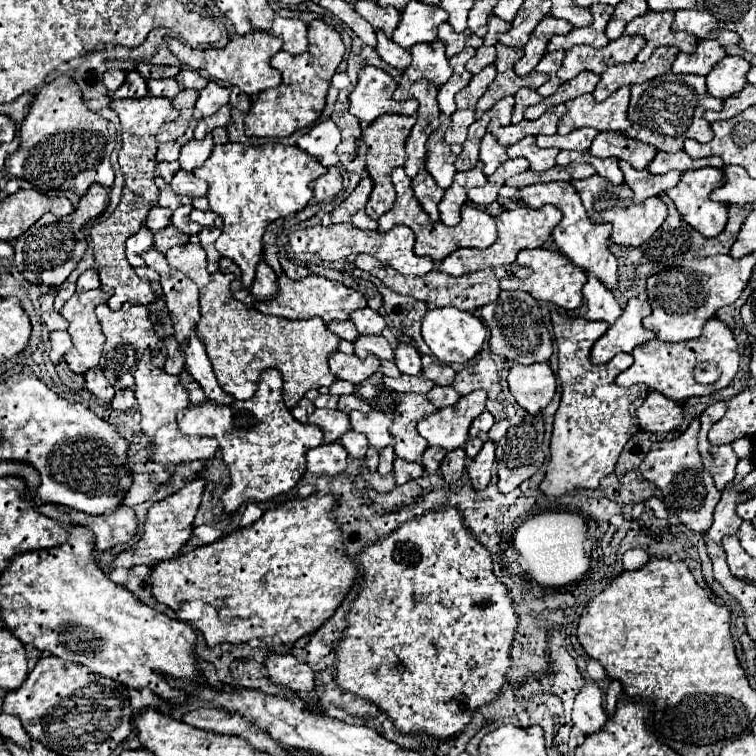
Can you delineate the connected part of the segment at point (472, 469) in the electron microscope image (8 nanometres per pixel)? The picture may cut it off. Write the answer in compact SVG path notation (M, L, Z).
M487 439L485 445L481 447L481 451L477 453L477 457L467 463L467 473L477 491L481 491L489 485L493 463L495 463L495 443L491 439Z

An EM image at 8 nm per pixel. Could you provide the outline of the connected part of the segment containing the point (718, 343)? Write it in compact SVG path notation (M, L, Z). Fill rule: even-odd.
M717 317L709 319L709 323L705 323L701 337L691 339L691 341L681 341L681 343L665 343L659 339L653 339L649 343L637 345L633 349L633 357L635 363L625 369L623 373L617 375L617 385L619 387L631 387L635 383L645 383L649 389L655 389L659 393L663 393L665 397L673 399L673 401L685 401L689 397L699 397L699 395L711 395L723 387L729 385L729 381L735 377L737 369L739 369L739 349L737 349L737 341L731 333L731 329L719 321ZM701 361L711 361L719 367L721 375L713 385L699 385L693 377L693 369L697 363Z

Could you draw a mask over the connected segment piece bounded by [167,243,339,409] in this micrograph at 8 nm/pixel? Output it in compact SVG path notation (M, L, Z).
M187 243L173 247L167 251L167 261L171 267L177 267L199 285L201 321L197 325L197 335L205 345L213 373L225 393L241 401L251 399L257 389L261 371L267 367L277 367L283 373L283 401L289 409L293 409L309 389L319 389L323 385L329 387L335 381L327 359L333 351L337 351L339 339L327 329L323 319L311 317L305 321L291 321L263 315L253 307L245 307L245 303L233 299L229 289L233 275L207 271L205 251L201 245Z

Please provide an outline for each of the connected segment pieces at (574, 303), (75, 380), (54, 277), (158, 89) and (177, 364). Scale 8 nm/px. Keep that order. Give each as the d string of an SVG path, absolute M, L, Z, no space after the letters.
M523 249L517 255L517 263L531 267L533 273L527 279L505 277L505 279L501 279L501 289L521 289L539 301L549 301L549 303L555 303L563 309L577 309L581 305L581 301L583 301L581 287L587 283L587 275L581 267L573 265L561 253L549 251L549 249Z
M63 359L55 365L55 369L57 369L59 379L61 379L69 389L83 389L83 387L85 387L85 377L73 373L73 371L67 367L67 363L65 363Z
M93 183L87 189L87 193L81 197L79 207L73 211L73 215L57 219L55 215L45 213L29 231L25 231L25 235L21 235L21 239L15 241L15 265L23 273L23 277L35 285L49 285L53 289L59 287L77 267L87 249L85 231L83 231L85 225L93 217L99 217L105 211L107 203L109 203L109 189Z
M155 79L155 81L149 81L147 85L149 85L149 95L155 95L155 97L173 99L181 91L181 85L175 79Z
M173 335L167 337L163 343L167 347L167 361L165 361L163 369L173 373L173 375L179 375L183 371L183 351L181 351L181 345L177 343L177 339Z

